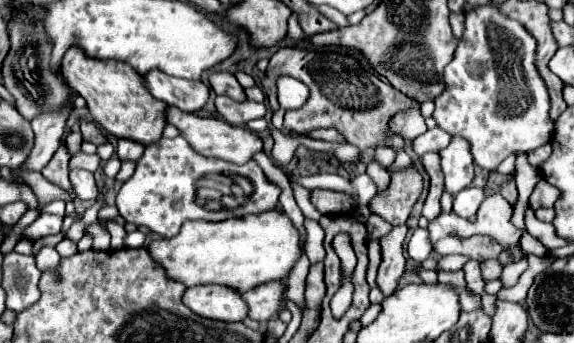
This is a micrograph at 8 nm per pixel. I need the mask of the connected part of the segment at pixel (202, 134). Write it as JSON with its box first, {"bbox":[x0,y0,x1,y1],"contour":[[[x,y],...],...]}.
{"bbox":[166,106,264,164],"contour":[[[170,106],[166,120],[168,120],[168,124],[174,124],[186,140],[190,140],[190,146],[194,146],[194,150],[200,150],[200,154],[206,154],[206,156],[222,158],[226,162],[246,164],[248,160],[252,160],[254,154],[262,152],[262,148],[264,148],[264,142],[256,132],[252,132],[244,126],[226,124],[220,118],[198,118],[194,114],[186,114],[186,112],[174,110],[174,106]]]}

